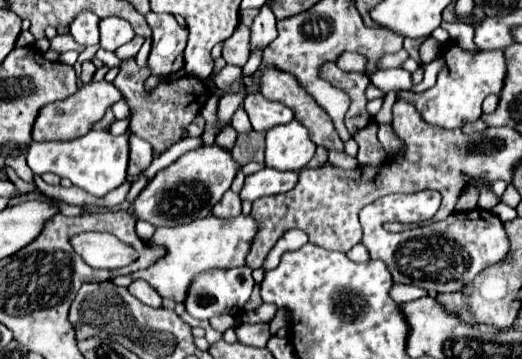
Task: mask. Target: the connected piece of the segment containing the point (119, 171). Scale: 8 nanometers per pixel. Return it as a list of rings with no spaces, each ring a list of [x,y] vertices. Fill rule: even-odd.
[[[89,131],[83,137],[71,141],[45,141],[31,143],[27,151],[27,165],[33,173],[55,173],[69,179],[75,187],[87,191],[93,197],[103,197],[115,187],[119,187],[127,177],[127,159],[129,159],[129,131],[127,135],[111,135],[109,131]]]

